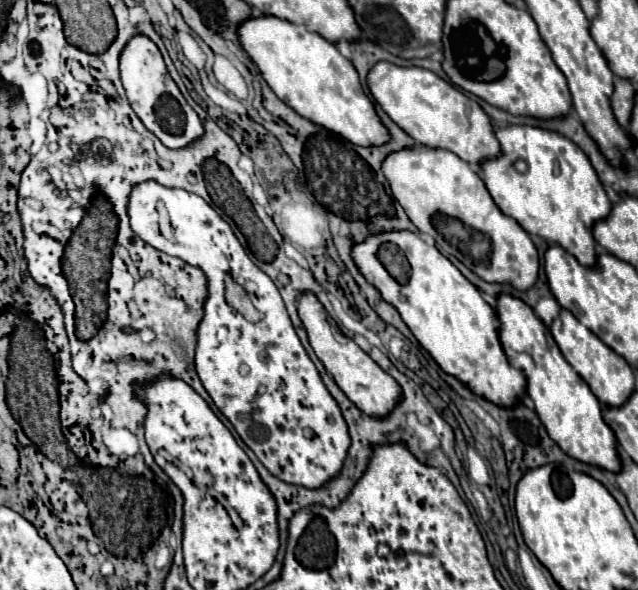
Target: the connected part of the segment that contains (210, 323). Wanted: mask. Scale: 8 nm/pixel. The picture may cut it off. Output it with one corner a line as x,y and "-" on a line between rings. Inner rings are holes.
145,181
133,187
129,199
129,217
133,231
145,243
167,255
175,255
189,265
199,267
207,275
209,299
205,303
205,315
197,331
199,339
197,339
195,367
213,403
231,421
231,425
237,429
245,445
257,455
257,459
267,467
269,473
283,479
285,483
301,485
307,489
319,489
323,483
331,481
331,477
337,477
347,457
347,449
351,445
351,437
343,413
337,401
331,397
331,393
327,393
327,387
315,363
309,359
307,351
303,349
275,283
251,261
251,257
239,243
237,235
233,233
231,225
199,195
189,193
185,189
167,189
155,181
-
225,275
231,275
231,279
245,289
253,307
261,311
259,319
255,321
247,319
245,315
241,315
239,311
235,311
225,303
223,299
-
329,415
335,419
333,425
327,423

